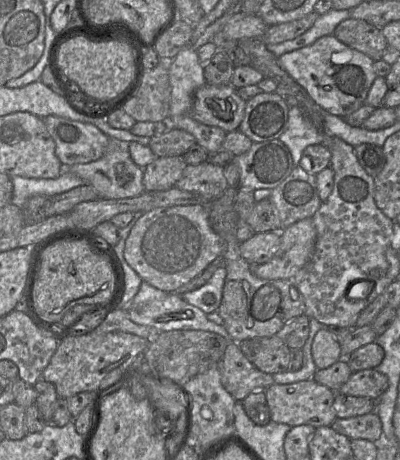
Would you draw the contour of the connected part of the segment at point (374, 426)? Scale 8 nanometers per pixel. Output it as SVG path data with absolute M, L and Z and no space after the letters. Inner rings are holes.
M376 412L350 418L336 418L331 424L339 434L353 439L377 442L382 435L382 424Z

